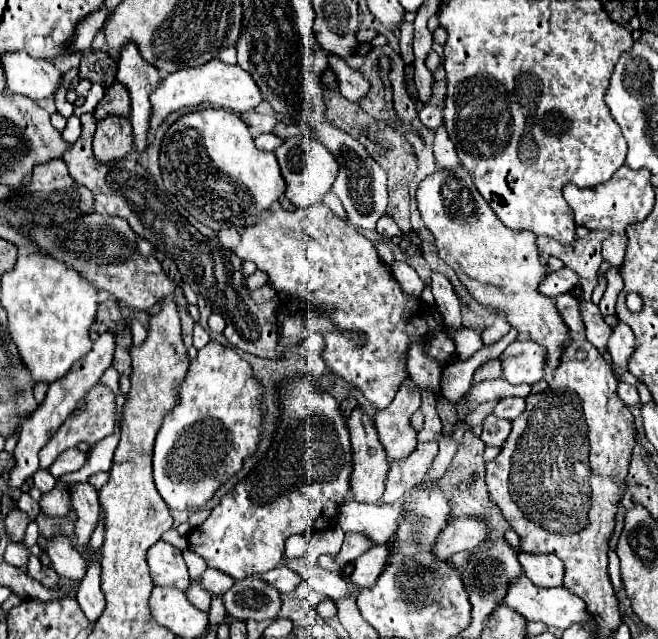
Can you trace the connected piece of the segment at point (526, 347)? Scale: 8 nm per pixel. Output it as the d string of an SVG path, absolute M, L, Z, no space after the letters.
M515 340L499 356L503 378L511 384L535 384L543 378L543 346L533 340Z

